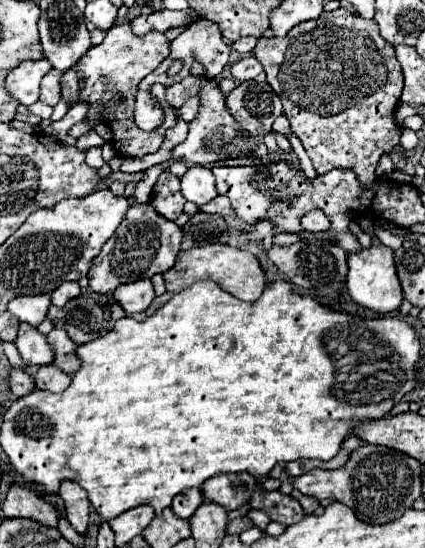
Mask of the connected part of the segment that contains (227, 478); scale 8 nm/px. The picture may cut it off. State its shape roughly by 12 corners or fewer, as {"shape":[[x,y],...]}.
{"shape":[[217,474],[201,486],[205,500],[235,510],[249,502],[257,478]]}

